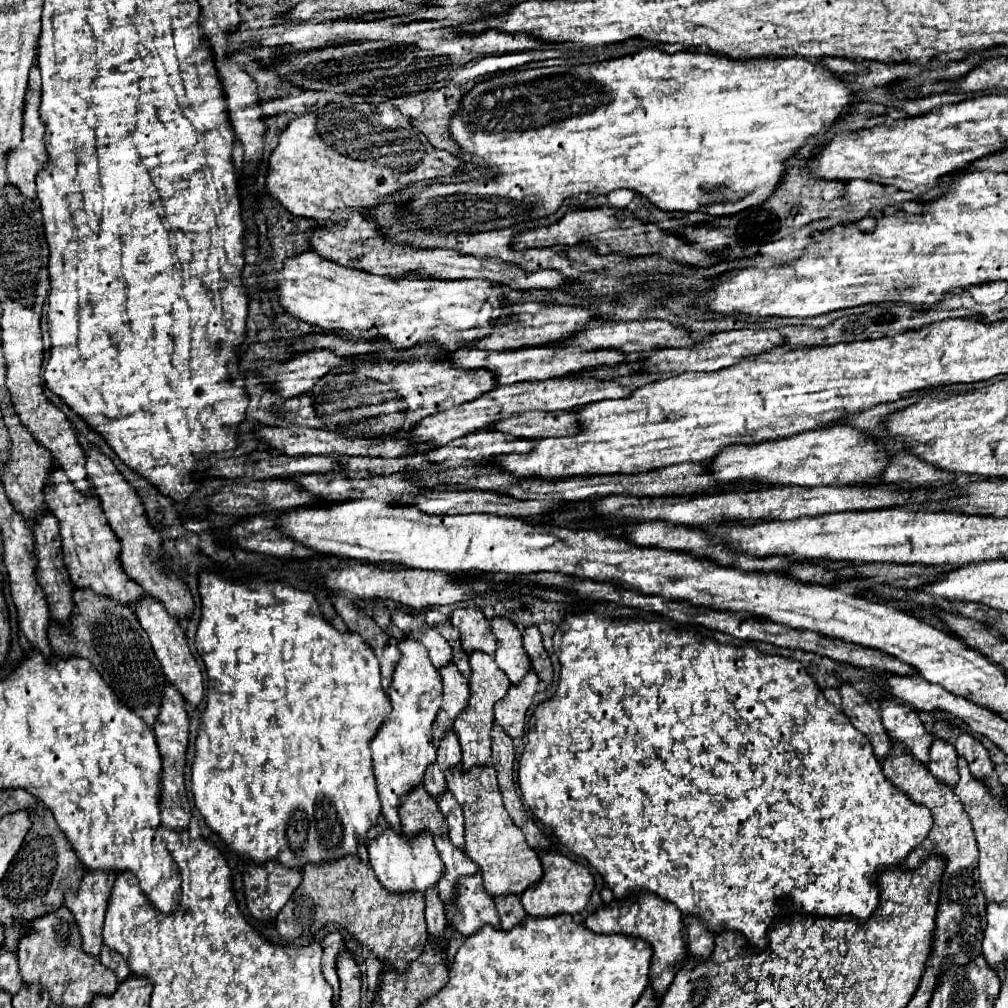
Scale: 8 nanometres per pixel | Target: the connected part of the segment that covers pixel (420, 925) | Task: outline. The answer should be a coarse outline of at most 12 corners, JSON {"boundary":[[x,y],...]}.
{"boundary":[[360,857],[306,865],[276,917],[286,941],[328,923],[404,971],[428,941],[424,895]]}

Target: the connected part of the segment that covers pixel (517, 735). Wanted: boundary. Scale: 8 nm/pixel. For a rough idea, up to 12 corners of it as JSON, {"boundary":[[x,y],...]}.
{"boundary":[[528,671],[494,705],[496,725],[522,739],[526,711],[538,687]]}

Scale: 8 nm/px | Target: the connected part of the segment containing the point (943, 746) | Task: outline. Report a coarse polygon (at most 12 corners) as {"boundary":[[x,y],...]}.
{"boundary":[[946,739],[930,747],[928,769],[954,787],[956,749]]}

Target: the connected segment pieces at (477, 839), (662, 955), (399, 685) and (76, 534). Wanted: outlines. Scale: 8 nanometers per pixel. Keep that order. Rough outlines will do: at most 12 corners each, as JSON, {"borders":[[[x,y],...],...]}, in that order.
{"borders":[[[496,769],[446,783],[466,817],[466,855],[492,897],[540,881],[538,853],[504,809]],[[650,891],[598,907],[594,933],[646,939],[664,995],[686,959],[682,913]],[[400,639],[392,711],[370,743],[382,813],[436,759],[442,679],[428,649]],[[64,471],[46,487],[76,587],[132,605],[144,597],[98,497]]]}

